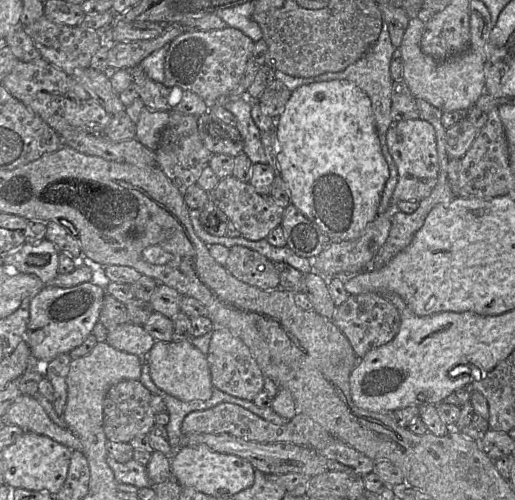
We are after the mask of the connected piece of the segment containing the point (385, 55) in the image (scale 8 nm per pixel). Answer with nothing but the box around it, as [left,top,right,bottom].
[274,22,398,214]

